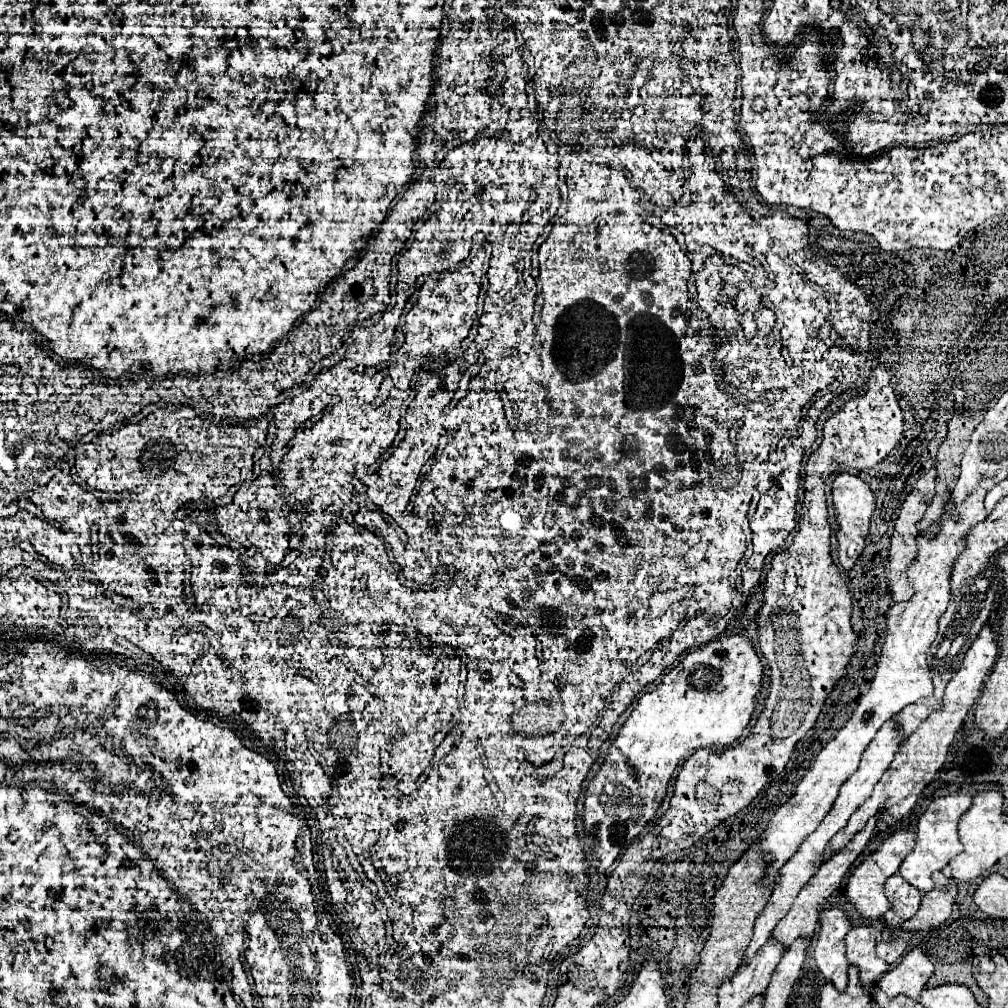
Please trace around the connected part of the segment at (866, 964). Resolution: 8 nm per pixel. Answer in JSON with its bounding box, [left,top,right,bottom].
[845,920,889,986]

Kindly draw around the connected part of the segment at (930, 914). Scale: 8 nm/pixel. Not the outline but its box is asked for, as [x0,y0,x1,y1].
[903,872,957,930]

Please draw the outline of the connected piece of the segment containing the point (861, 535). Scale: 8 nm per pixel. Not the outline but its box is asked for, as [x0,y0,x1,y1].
[833,474,875,570]

